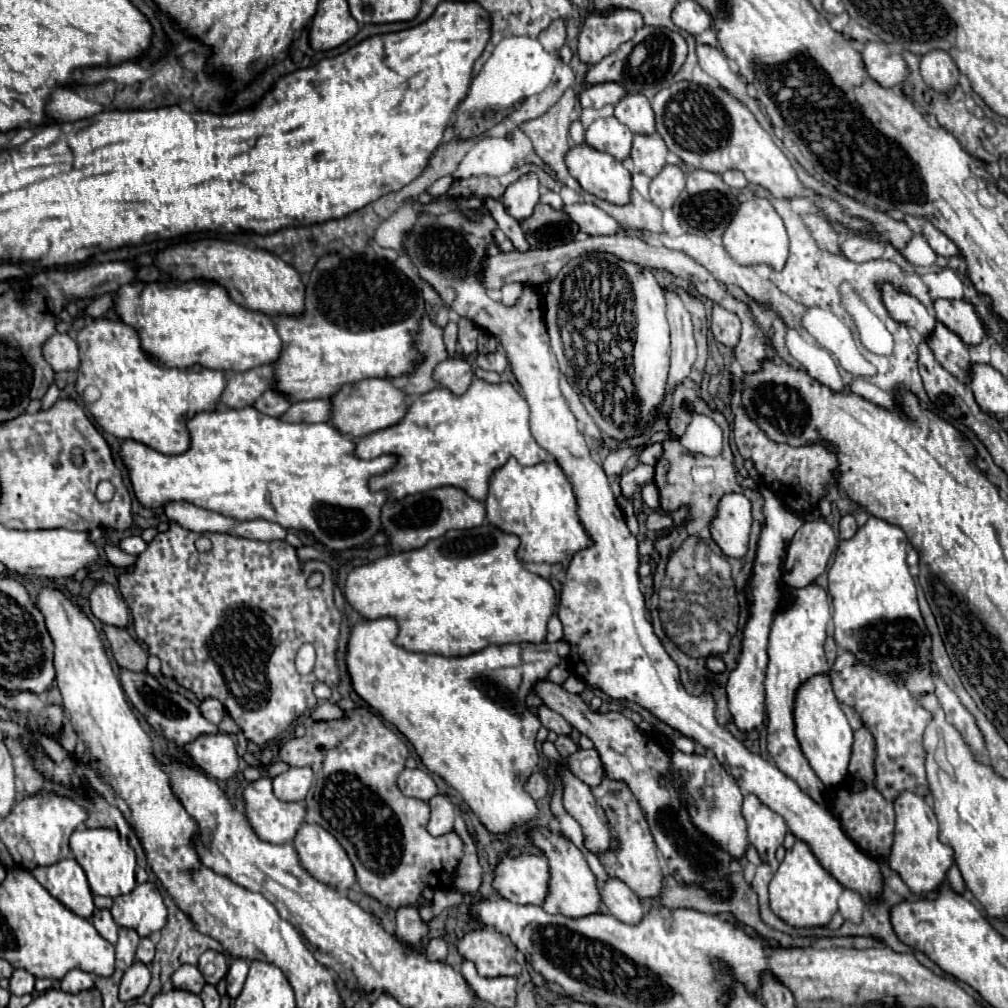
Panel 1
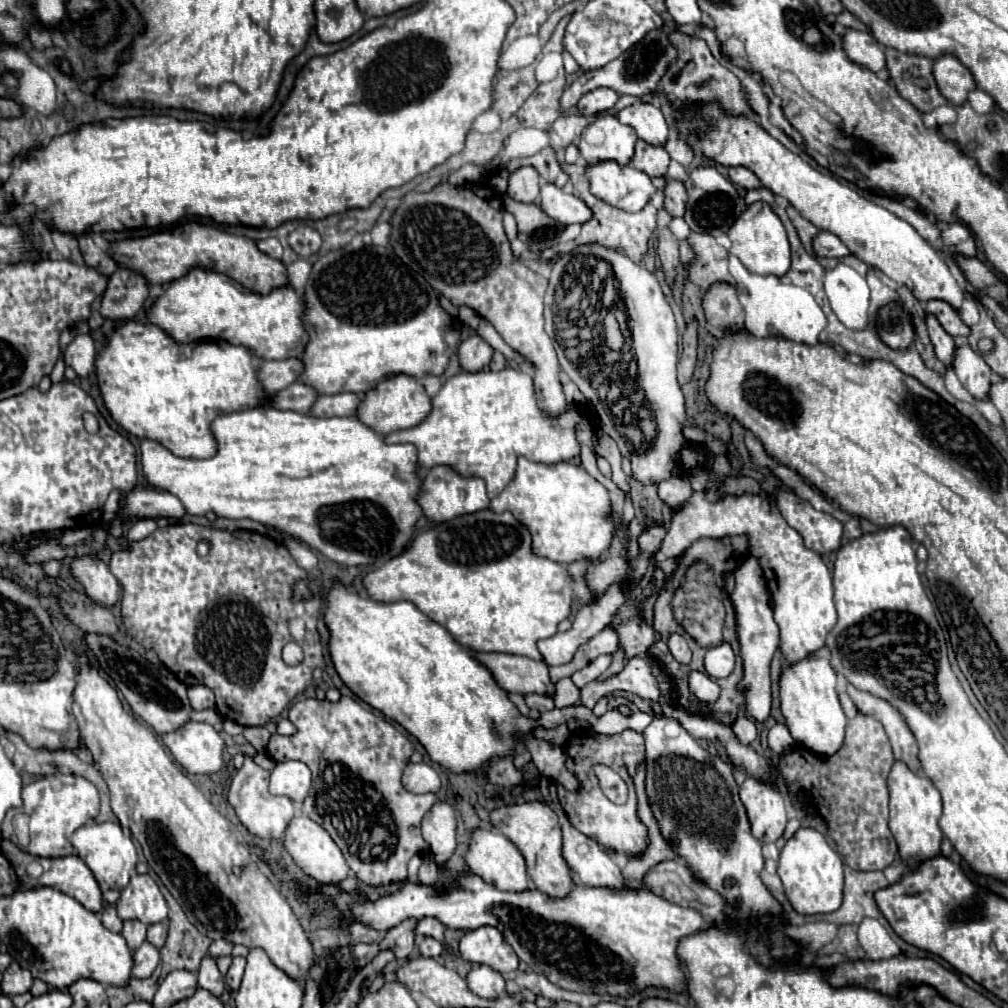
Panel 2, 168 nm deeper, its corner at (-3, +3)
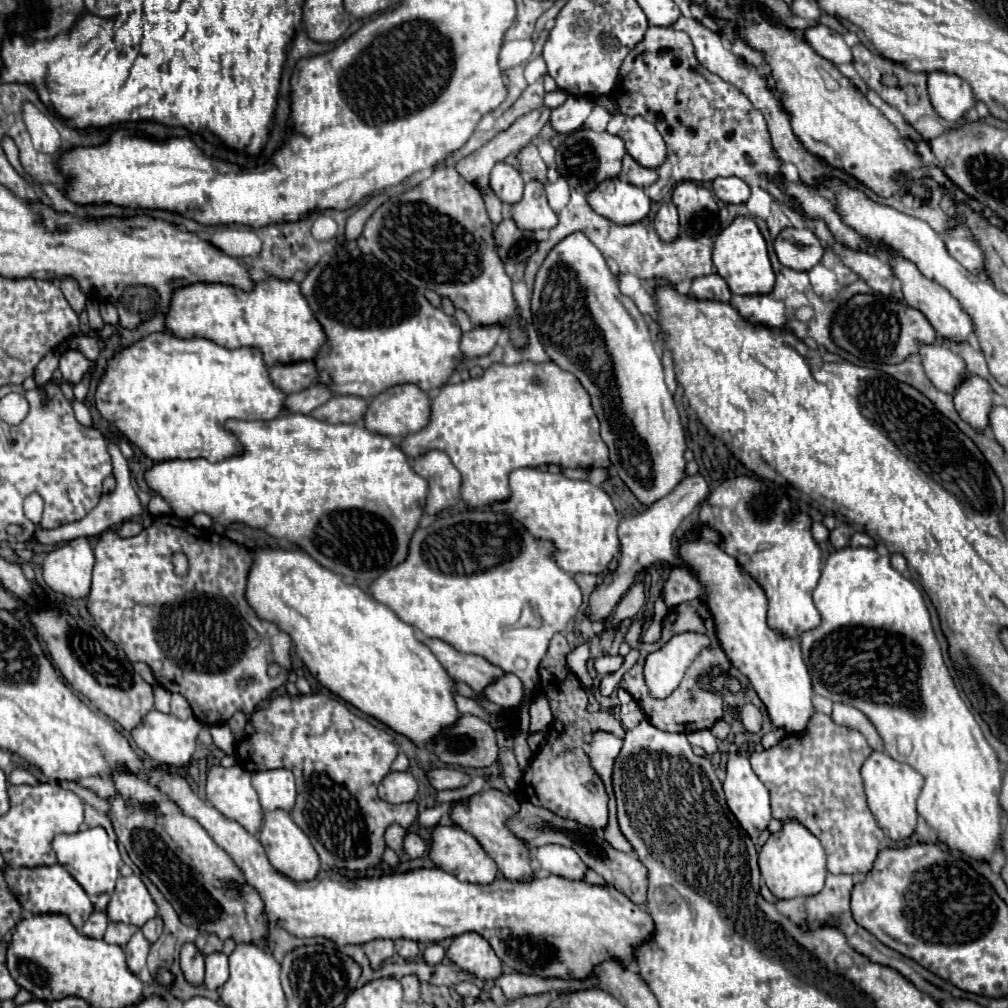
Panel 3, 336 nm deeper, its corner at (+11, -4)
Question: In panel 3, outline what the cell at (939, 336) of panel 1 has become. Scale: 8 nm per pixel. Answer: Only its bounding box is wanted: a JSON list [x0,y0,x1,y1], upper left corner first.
[954,375,992,429]

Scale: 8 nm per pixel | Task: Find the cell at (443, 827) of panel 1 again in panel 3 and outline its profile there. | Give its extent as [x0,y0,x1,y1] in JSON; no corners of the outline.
[404,833,428,859]

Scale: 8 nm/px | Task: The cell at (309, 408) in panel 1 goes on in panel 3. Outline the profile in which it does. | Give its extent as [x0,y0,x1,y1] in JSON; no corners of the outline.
[310,395,366,423]

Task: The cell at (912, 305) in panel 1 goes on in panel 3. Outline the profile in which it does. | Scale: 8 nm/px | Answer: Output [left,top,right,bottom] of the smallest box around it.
[920,345,966,393]

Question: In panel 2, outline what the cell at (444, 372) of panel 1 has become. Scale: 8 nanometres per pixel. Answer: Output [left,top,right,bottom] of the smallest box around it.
[458,334,494,372]

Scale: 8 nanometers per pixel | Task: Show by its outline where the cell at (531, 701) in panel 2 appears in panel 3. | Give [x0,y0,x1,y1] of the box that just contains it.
[484,673,524,709]

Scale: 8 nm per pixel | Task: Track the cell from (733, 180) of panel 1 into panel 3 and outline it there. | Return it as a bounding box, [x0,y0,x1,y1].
[714,177,750,203]

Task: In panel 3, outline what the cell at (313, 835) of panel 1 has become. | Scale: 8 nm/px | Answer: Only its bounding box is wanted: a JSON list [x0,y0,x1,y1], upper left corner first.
[258,809,320,881]

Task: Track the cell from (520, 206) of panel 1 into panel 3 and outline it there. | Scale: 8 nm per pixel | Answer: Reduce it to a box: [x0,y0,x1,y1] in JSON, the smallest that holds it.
[490,163,524,205]

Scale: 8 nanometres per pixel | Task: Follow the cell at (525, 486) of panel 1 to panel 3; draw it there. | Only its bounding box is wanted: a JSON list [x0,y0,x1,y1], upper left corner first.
[492,469,620,573]

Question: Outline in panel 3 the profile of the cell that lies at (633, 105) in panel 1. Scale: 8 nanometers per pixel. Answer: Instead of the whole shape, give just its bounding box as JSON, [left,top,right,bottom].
[606,113,666,169]

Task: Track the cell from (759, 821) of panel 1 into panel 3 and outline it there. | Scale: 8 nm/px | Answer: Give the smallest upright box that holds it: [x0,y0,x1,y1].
[724,753,772,839]

